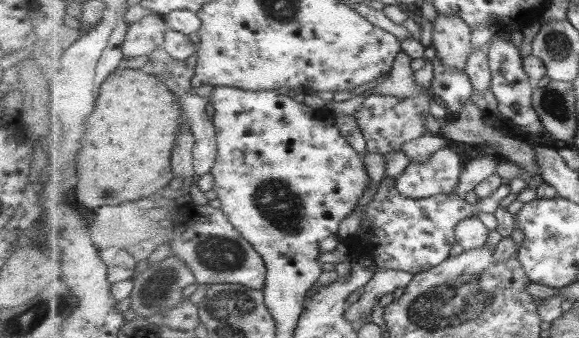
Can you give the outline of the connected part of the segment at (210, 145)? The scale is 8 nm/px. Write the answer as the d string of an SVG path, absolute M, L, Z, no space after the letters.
M193 91L185 92L180 99L180 107L184 109L188 124L191 126L194 143L194 166L196 175L210 173L215 167L218 156L218 131L214 124L214 116L207 115L207 103L210 97L201 97Z

